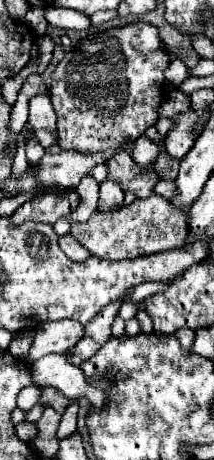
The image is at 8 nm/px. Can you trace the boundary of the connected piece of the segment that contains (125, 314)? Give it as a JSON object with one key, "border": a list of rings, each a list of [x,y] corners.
{"border":[[[126,301],[124,305],[122,305],[122,309],[120,309],[118,316],[122,317],[124,321],[128,321],[128,319],[132,319],[132,317],[136,317],[136,313],[138,311],[144,311],[146,307],[144,307],[144,303],[140,301],[140,303],[132,303],[132,301]]]}

